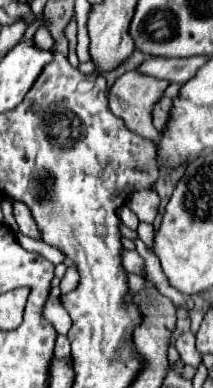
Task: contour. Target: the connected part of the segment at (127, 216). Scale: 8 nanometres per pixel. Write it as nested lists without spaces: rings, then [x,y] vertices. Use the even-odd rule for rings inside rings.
[[[124,205],[124,207],[120,207],[118,209],[118,217],[120,217],[120,221],[126,225],[126,227],[130,227],[130,229],[134,229],[136,231],[136,227],[138,227],[138,217]]]

